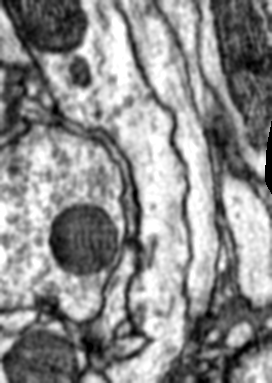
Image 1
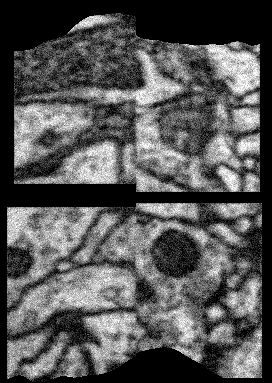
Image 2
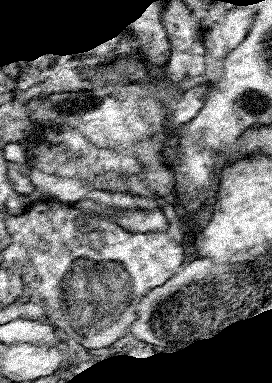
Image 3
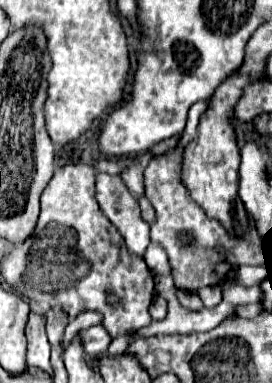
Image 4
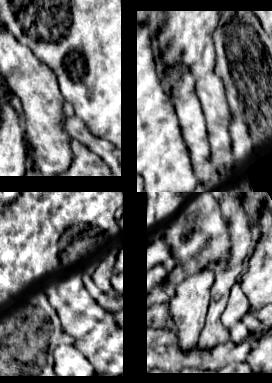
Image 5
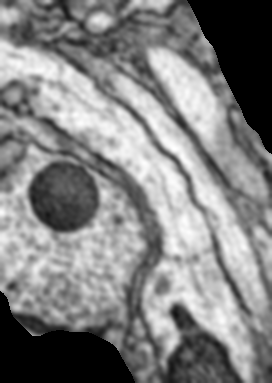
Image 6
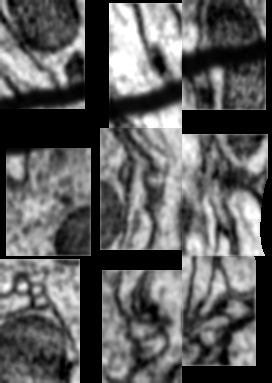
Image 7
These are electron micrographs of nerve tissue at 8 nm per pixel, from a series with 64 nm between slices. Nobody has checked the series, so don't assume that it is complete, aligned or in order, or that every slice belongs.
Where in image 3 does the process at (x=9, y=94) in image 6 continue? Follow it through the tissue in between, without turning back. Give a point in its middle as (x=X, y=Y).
(x=9, y=287)

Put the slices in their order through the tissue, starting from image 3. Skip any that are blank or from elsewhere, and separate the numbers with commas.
3, 4, 2, 5, 7, 1, 6

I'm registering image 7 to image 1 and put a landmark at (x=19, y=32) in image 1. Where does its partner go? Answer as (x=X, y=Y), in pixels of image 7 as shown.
(x=15, y=35)

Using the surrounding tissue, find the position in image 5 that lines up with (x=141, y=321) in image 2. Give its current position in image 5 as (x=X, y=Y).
(x=15, y=214)

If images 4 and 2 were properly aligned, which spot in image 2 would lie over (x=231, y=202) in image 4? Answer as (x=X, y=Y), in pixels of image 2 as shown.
(x=137, y=299)

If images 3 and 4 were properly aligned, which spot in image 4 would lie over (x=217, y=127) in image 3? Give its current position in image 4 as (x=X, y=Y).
(x=171, y=94)

